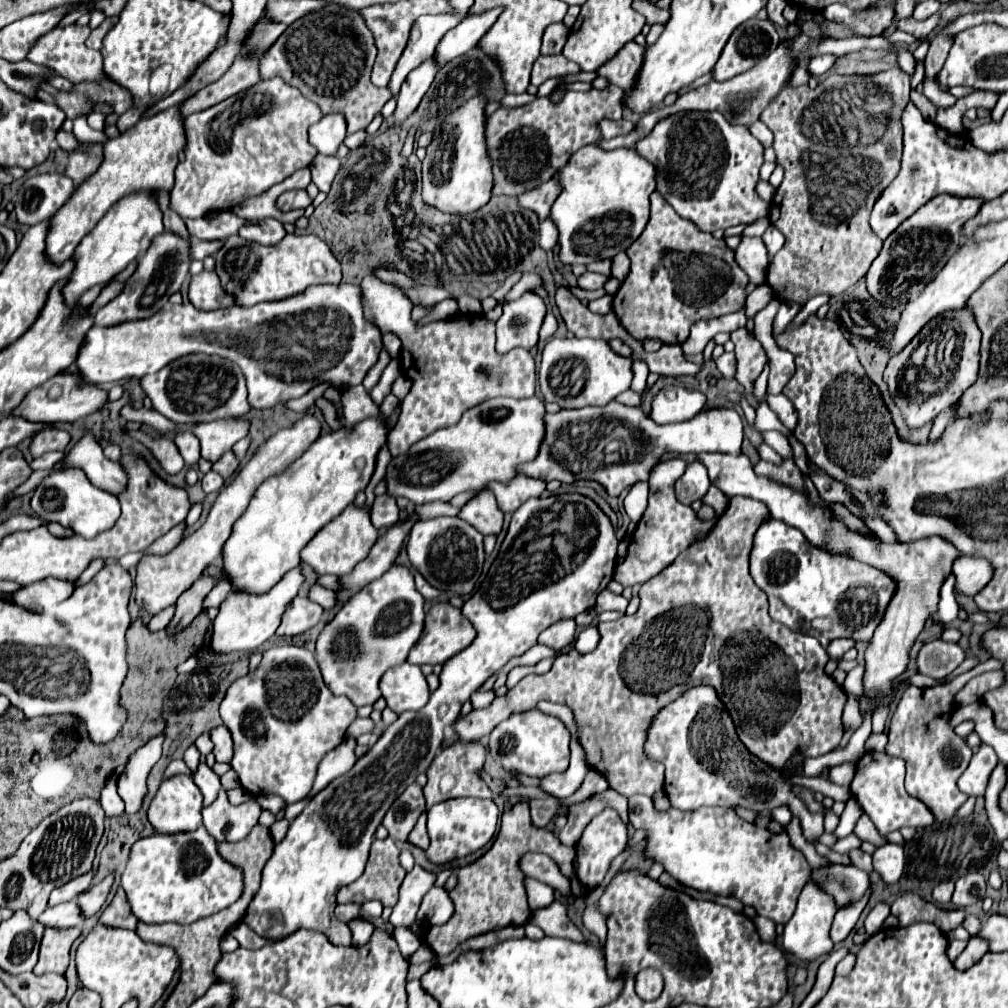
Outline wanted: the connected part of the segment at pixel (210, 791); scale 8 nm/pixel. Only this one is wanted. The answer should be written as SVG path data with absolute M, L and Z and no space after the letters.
M203 761L199 763L197 767L197 773L193 775L193 781L197 783L197 787L201 789L203 797L205 797L205 805L213 803L213 799L217 797L219 789L221 789L221 781L219 781L219 775L209 767L205 765Z

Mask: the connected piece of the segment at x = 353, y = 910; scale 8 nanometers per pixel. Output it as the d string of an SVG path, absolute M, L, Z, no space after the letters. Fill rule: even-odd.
M357 903L338 904L334 913L341 921L348 922L361 915L361 905Z

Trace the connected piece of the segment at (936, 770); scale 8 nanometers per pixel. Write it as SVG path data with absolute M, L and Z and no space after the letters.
M987 659L985 663L979 663L971 671L955 677L953 681L921 689L915 685L909 685L901 697L899 705L893 713L891 729L889 729L889 743L885 747L887 755L901 757L907 763L907 781L905 787L909 795L919 797L935 815L939 821L947 821L955 815L955 811L967 801L967 795L959 791L957 779L967 769L971 761L971 749L965 745L965 741L953 733L953 729L947 725L949 717L953 713L953 697L955 693L975 675L989 671L989 669L1001 669L1001 663L997 659Z

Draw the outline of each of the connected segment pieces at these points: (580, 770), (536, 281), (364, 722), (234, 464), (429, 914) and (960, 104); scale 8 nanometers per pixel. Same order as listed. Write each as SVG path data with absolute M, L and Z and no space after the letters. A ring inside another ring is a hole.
M571 741L571 763L569 763L567 771L543 777L541 787L555 797L569 797L581 787L581 781L585 779L585 775L589 771L591 771L591 767L587 763L583 747L577 741Z
M525 273L525 275L507 291L505 301L517 299L517 297L521 297L523 293L527 293L527 291L531 291L531 289L535 289L535 287L545 287L543 277L541 277L539 273Z
M367 717L367 719L355 719L355 721L349 725L349 729L347 729L347 737L357 739L359 735L371 733L373 729L375 729L375 723L371 721L371 717Z
M229 451L229 453L225 453L217 463L213 463L213 471L217 471L217 473L221 473L221 477L231 477L233 473L235 473L235 469L239 467L239 461L235 459L235 455L233 455L233 451Z
M433 887L417 913L417 921L425 925L441 925L453 915L453 901L445 887Z
M971 95L961 97L961 99L957 99L957 103L955 103L955 105L951 105L951 107L939 107L939 109L937 109L935 123L937 123L937 125L941 125L941 127L943 127L945 131L949 131L949 133L963 135L963 133L965 133L965 129L963 129L961 119L963 119L965 111L967 111L967 109L971 109L971 107L973 107Z

